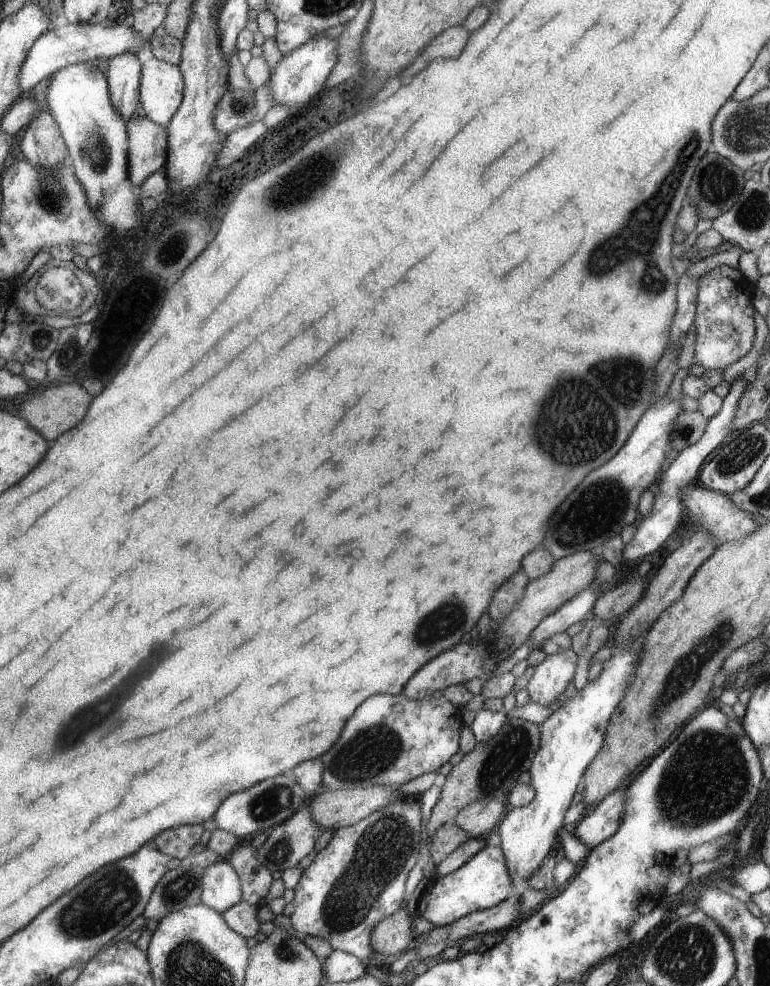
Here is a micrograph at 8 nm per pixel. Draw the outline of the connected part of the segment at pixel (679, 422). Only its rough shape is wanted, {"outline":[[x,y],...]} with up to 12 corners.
{"outline":[[682,411],[670,440],[680,452],[697,443],[708,419],[700,411]]}

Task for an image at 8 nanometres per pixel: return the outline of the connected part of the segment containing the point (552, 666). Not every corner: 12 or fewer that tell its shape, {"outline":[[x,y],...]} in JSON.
{"outline":[[572,648],[535,666],[531,702],[548,707],[574,680]]}

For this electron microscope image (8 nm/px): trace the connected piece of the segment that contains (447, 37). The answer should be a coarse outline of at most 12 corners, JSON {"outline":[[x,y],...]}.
{"outline":[[448,28],[429,42],[423,57],[458,58],[470,32]]}

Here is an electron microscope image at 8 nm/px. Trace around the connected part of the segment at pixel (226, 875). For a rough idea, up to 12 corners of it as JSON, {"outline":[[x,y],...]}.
{"outline":[[230,862],[206,867],[201,903],[219,913],[243,900]]}

